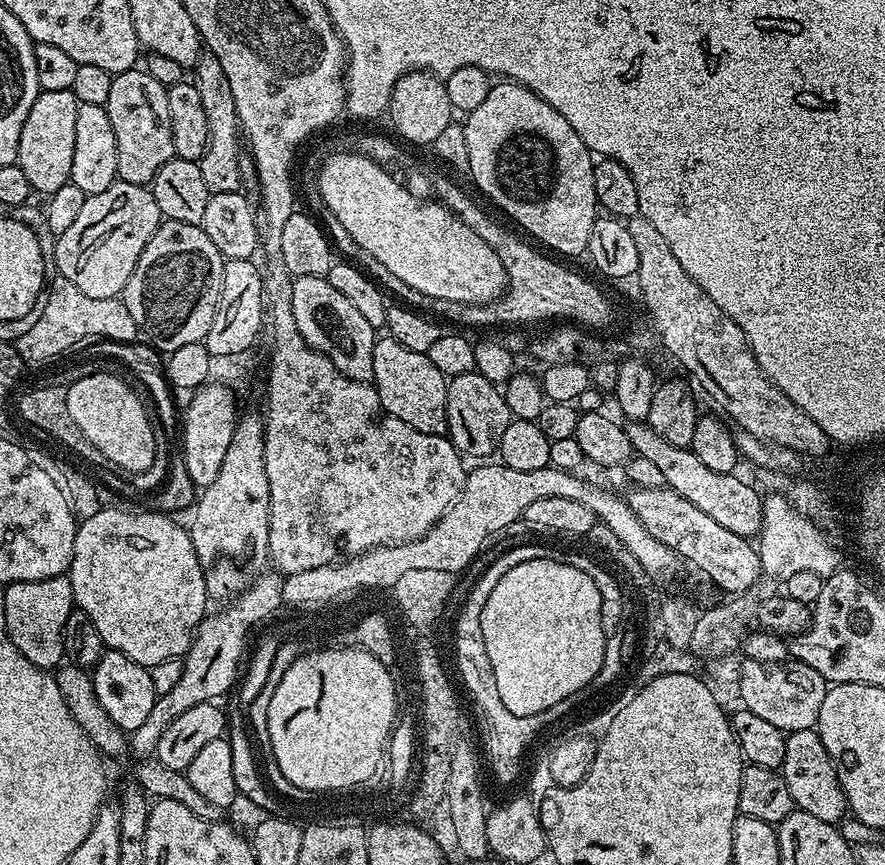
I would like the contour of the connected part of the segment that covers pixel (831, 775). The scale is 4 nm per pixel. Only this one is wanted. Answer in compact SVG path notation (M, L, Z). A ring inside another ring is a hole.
M815 727L787 733L782 775L790 790L792 803L799 811L814 814L814 818L822 818L822 822L835 825L839 825L845 818L848 800L836 777L832 759L828 757L826 746L822 746L822 738L817 734Z

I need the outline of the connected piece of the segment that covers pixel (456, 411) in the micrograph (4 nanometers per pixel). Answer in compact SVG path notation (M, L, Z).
M475 371L458 374L448 380L446 418L448 419L446 435L461 457L488 458L491 457L488 456L491 452L493 455L499 449L502 434L514 417L507 408L503 391L488 378L482 378L480 372Z

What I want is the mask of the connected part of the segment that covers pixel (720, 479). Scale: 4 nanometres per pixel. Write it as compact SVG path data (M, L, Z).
M647 422L629 423L626 431L633 453L647 458L661 472L667 487L682 494L686 502L698 506L698 510L714 518L714 522L726 526L726 530L734 534L749 538L755 537L763 528L764 502L761 493L751 483L748 485L740 474L709 470L698 459L698 454L692 452L691 447L683 448L674 446L674 442L666 442L666 438L662 438L662 434L658 434L658 430L651 428Z

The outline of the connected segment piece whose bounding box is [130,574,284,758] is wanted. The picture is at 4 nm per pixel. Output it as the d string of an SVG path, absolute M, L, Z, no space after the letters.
M261 574L257 576L257 578L252 582L251 585L249 585L243 592L241 592L239 595L235 597L229 603L229 608L224 608L221 610L220 613L217 614L217 616L212 616L212 614L205 615L204 619L201 620L199 626L196 627L196 635L192 637L192 644L188 648L187 654L182 658L184 662L184 669L182 670L182 678L178 678L178 682L174 686L174 690L170 690L170 694L162 694L161 696L156 699L154 702L154 710L150 710L150 715L146 717L146 722L142 722L142 726L138 726L138 730L134 730L130 734L130 748L131 751L134 753L137 752L137 757L140 758L148 758L153 755L156 751L156 747L158 746L158 738L162 736L162 730L166 730L166 726L170 726L170 722L174 722L174 718L178 718L178 714L182 714L185 710L190 710L190 706L198 706L199 704L211 704L213 702L219 701L221 698L219 696L224 696L227 694L228 691L233 691L234 685L237 683L238 680L238 673L241 671L242 668L242 662L240 666L240 659L244 656L244 647L248 644L248 635L252 632L252 627L255 626L255 624L260 624L263 622L263 620L268 620L271 618L272 615L275 614L276 611L279 610L279 608L282 608L282 605L284 604L284 599L282 598L282 586L284 585L283 579L279 575L271 574L272 576L268 576L269 574Z

